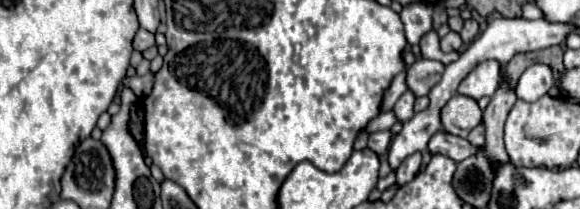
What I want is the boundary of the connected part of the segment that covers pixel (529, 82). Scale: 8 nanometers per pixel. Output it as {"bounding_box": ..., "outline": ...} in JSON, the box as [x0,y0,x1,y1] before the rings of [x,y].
{"bounding_box":[515,64,555,102],"outline":[[[533,64],[521,74],[515,86],[515,94],[525,102],[535,102],[543,94],[547,94],[553,86],[555,86],[555,80],[553,80],[551,68],[545,64]]]}

